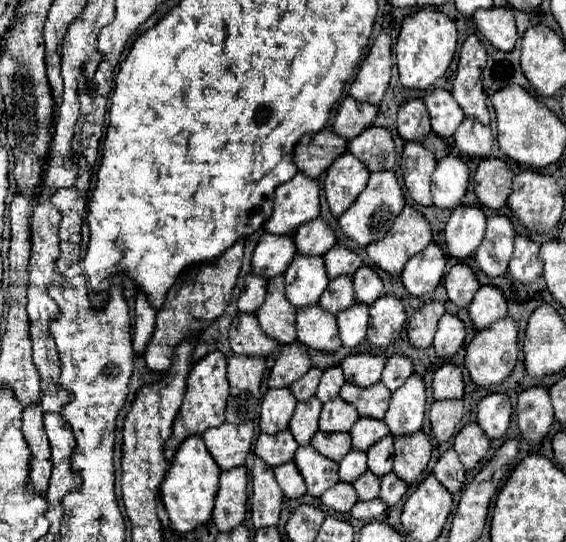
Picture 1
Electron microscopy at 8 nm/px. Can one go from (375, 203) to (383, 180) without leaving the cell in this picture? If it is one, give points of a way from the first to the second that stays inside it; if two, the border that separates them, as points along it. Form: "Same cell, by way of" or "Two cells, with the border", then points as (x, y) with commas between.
Same cell, by way of (383, 191)

